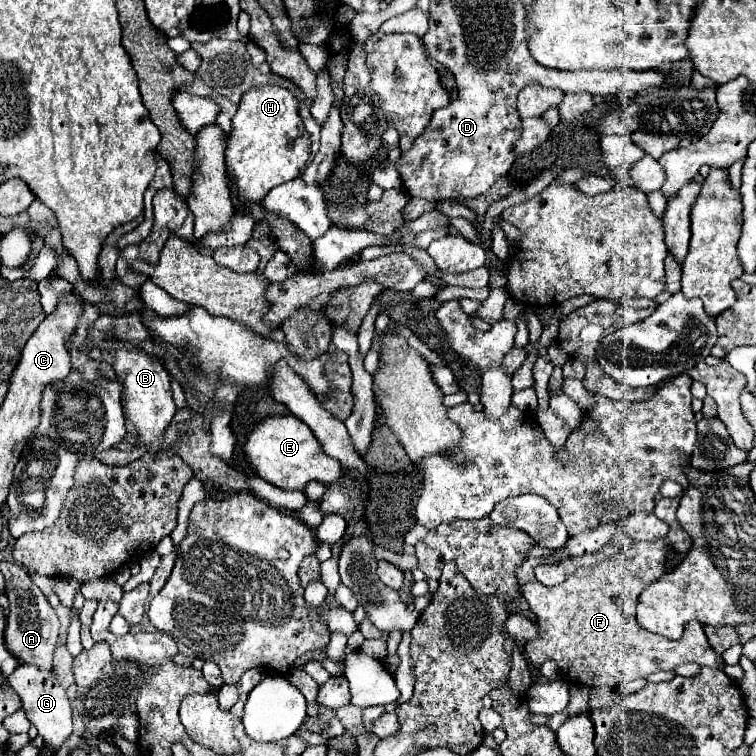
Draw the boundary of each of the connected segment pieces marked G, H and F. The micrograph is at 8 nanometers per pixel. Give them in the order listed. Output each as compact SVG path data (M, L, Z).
M19 664L15 672L7 678L9 686L19 694L23 710L29 718L29 722L39 730L39 736L43 738L43 744L51 748L53 752L59 752L63 744L69 740L73 732L73 722L71 722L71 706L65 688L57 680L53 670L41 670L35 664Z
M265 84L243 94L239 110L233 116L225 164L245 202L259 202L271 188L297 178L305 168L309 154L309 134L299 116L299 100L293 92L283 86Z
M659 538L659 540L651 540L651 542L633 542L629 548L617 552L615 556L595 564L595 566L587 566L587 568L579 568L575 574L571 574L565 582L547 588L539 582L533 584L525 584L521 588L523 598L529 602L531 612L535 614L535 624L537 624L537 638L533 638L531 642L525 644L529 662L539 668L543 662L547 660L555 660L563 678L571 680L579 686L621 686L627 684L635 678L641 676L649 676L661 670L673 670L679 664L699 664L699 666L717 666L717 654L713 652L713 648L709 646L705 634L703 634L703 626L693 622L689 624L689 628L685 628L685 636L681 640L667 640L665 636L653 634L645 628L641 628L635 620L635 606L637 606L637 598L643 592L643 588L657 580L663 572L665 572L665 550L667 550L667 540Z

